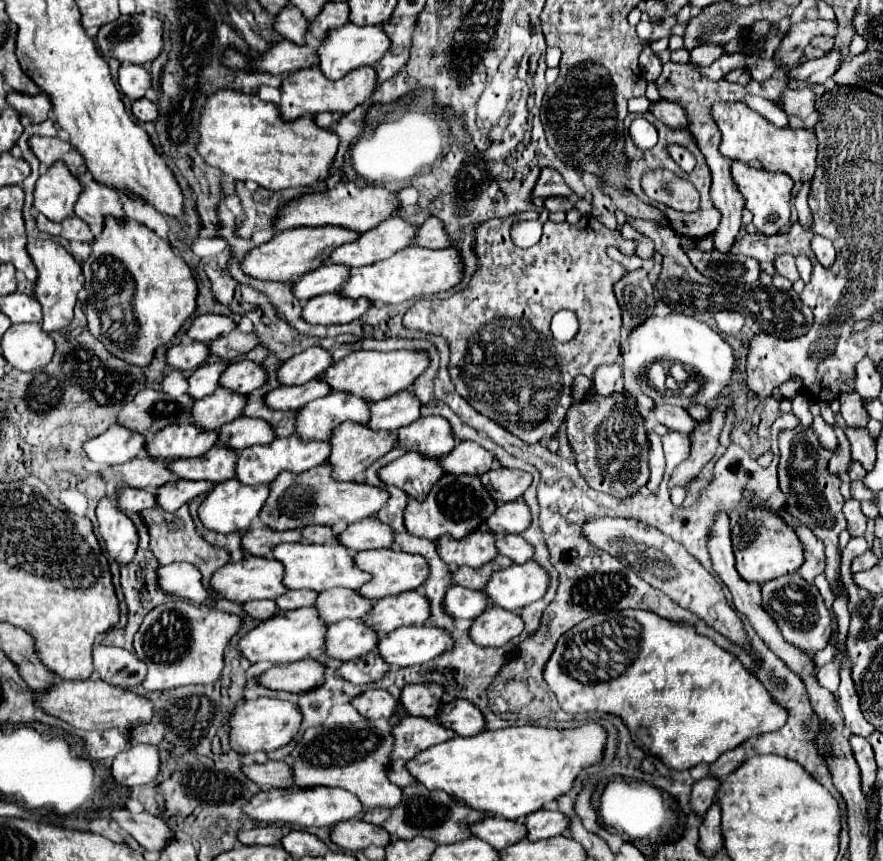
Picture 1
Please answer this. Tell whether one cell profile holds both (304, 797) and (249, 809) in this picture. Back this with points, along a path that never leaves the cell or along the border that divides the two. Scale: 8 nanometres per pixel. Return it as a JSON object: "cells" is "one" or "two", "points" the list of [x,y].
{"cells":"one","points":[[294,807]]}

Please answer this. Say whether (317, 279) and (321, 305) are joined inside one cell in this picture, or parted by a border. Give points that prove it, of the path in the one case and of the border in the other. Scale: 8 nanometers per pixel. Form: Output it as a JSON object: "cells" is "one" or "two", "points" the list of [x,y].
{"cells":"two","points":[[302,304],[306,303],[308,300],[310,300],[310,298],[315,298],[316,296],[321,296],[322,294],[329,294],[330,292],[337,292]]}

